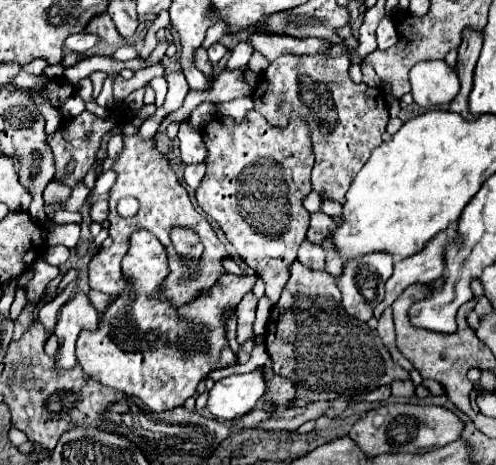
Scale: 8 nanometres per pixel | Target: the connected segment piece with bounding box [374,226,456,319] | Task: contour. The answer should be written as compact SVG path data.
M450 226L448 230L434 236L416 256L398 260L394 264L394 274L386 282L386 298L374 309L375 319L380 318L384 308L388 308L408 286L432 284L444 274L444 248L446 242L454 238L456 238L456 226Z

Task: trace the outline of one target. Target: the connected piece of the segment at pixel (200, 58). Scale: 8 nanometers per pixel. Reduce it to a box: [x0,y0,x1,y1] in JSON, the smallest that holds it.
[196,48,214,80]

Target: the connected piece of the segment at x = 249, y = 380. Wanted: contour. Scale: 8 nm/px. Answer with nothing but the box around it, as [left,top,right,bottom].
[206,368,264,420]

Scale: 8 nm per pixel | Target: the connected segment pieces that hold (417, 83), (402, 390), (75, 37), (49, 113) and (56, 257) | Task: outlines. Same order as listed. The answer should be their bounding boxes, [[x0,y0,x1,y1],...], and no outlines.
[[410,60,460,108],[392,382,414,398],[64,32,100,54],[32,94,62,134],[44,245,70,266]]

